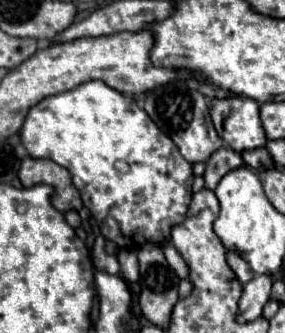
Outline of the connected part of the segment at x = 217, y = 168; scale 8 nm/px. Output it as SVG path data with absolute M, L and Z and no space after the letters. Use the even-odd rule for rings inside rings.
M221 147L217 149L211 159L207 161L207 169L203 173L203 179L205 179L205 187L207 189L215 189L217 183L221 181L221 177L225 173L229 173L231 169L237 169L241 167L243 161L239 157L239 153L235 153L233 149L227 149L227 147Z

